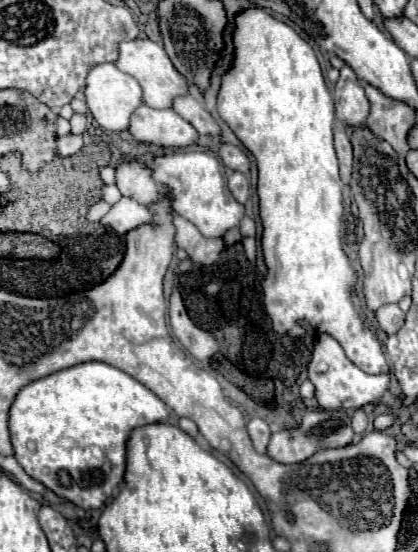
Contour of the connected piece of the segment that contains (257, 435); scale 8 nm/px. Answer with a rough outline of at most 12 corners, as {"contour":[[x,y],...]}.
{"contour":[[251,418],[247,430],[255,450],[267,454],[271,438],[267,422]]}

